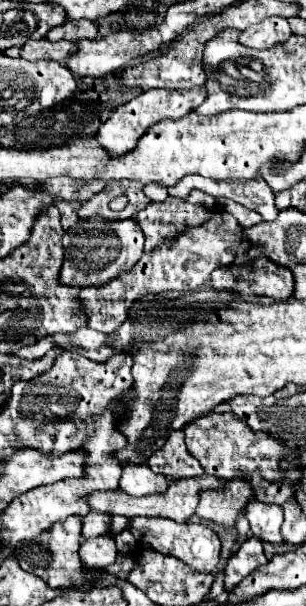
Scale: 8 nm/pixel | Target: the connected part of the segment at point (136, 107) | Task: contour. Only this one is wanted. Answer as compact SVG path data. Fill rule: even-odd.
M206 87L200 89L148 89L144 93L140 93L138 97L134 97L132 101L116 107L112 111L112 115L108 117L106 123L100 125L98 129L98 143L108 151L110 157L120 157L126 155L128 151L132 151L132 147L136 147L136 141L140 139L140 135L144 135L144 131L160 121L160 119L180 119L186 113L194 111L202 101L206 99Z

